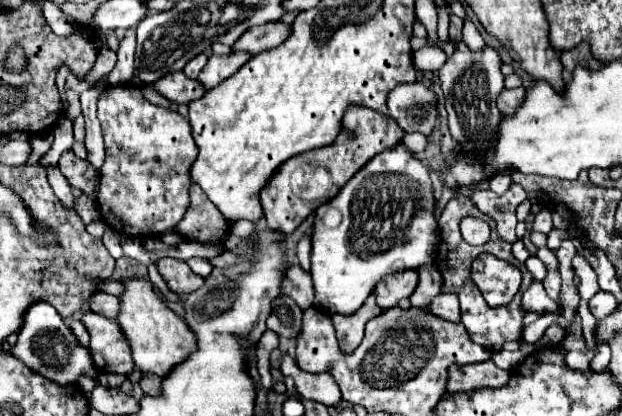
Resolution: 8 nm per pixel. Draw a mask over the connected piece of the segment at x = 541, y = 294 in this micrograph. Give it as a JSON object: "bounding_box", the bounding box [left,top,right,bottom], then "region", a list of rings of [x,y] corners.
{"bounding_box":[522,280,556,314],"region":[[[534,280],[534,282],[530,284],[530,288],[524,292],[522,302],[524,302],[524,308],[526,308],[528,312],[534,310],[534,312],[546,314],[546,312],[556,310],[556,304],[546,296],[546,290],[544,290],[542,282],[538,282],[538,280]]]}

